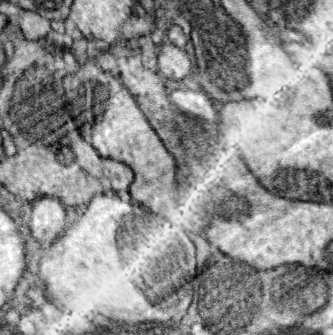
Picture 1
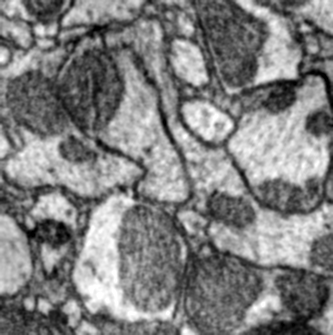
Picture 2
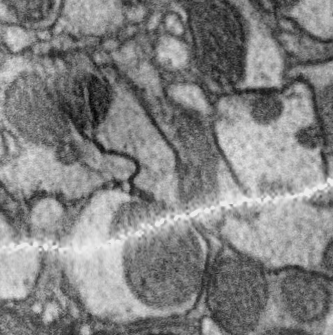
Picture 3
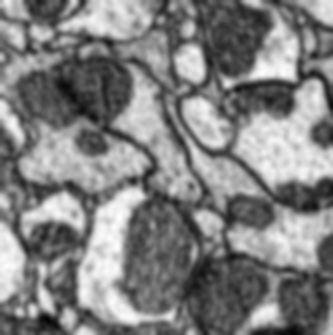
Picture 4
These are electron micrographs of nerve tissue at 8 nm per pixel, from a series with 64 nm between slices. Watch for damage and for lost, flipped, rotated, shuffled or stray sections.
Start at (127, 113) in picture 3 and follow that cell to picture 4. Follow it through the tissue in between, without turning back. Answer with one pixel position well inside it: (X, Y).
(122, 96)

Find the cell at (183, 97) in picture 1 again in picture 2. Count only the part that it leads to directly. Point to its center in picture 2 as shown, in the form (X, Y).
(202, 117)

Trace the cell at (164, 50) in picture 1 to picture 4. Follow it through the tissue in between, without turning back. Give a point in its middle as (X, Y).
(189, 63)

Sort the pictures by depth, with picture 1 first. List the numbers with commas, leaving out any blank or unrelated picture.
1, 3, 2, 4

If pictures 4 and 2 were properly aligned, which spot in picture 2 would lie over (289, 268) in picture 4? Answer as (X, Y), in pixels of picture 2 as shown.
(284, 265)

